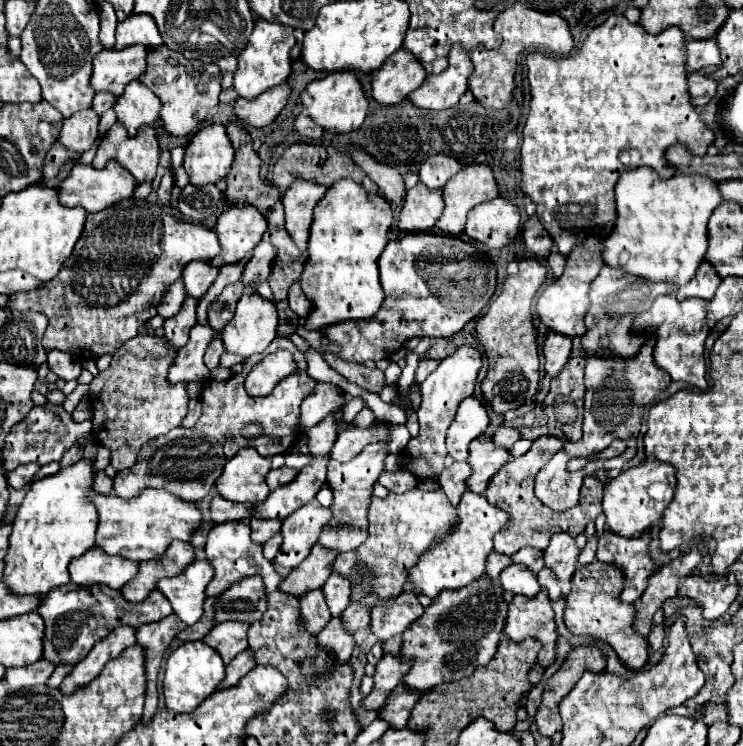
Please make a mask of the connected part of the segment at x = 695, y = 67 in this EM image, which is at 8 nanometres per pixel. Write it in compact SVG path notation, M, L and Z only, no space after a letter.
M713 38L689 40L685 44L685 50L687 50L687 60L685 60L687 72L699 72L699 70L715 68L717 64L721 64L717 42Z

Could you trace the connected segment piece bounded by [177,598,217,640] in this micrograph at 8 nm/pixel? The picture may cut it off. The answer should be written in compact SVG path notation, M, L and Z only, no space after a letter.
M207 598L205 600L205 604L203 604L203 616L201 616L201 620L197 622L197 624L193 624L193 626L189 626L189 628L185 628L177 638L181 638L181 640L203 640L203 636L213 628L213 624L215 624L215 620L213 620L213 602L215 602L217 598Z

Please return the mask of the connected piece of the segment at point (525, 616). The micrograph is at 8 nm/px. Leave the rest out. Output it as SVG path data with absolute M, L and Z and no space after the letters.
M541 590L537 596L513 596L503 634L513 640L521 642L525 638L535 638L543 644L537 664L547 668L555 658L555 646L557 646L557 632L553 622L553 608L547 598L547 590Z

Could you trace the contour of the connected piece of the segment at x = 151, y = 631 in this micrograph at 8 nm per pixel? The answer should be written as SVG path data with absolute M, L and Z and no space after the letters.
M167 616L165 620L145 624L137 630L137 644L145 650L145 676L147 676L147 692L141 722L149 724L153 714L157 712L157 672L161 664L161 656L179 630L185 626L177 622L177 616Z

